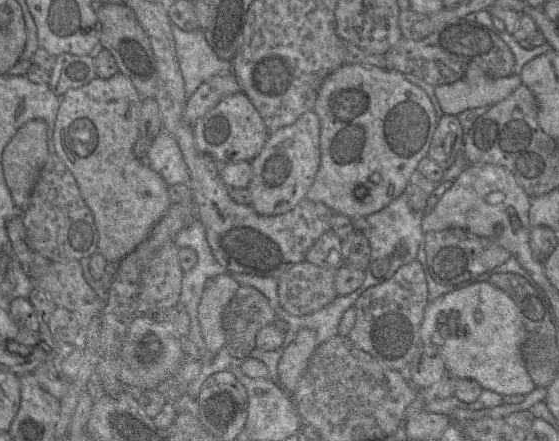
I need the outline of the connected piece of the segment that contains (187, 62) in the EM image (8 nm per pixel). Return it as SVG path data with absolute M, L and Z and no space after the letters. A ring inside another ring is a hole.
M173 23L172 32L187 99L211 78L232 73L233 62L218 57L207 41L205 30L187 32Z

